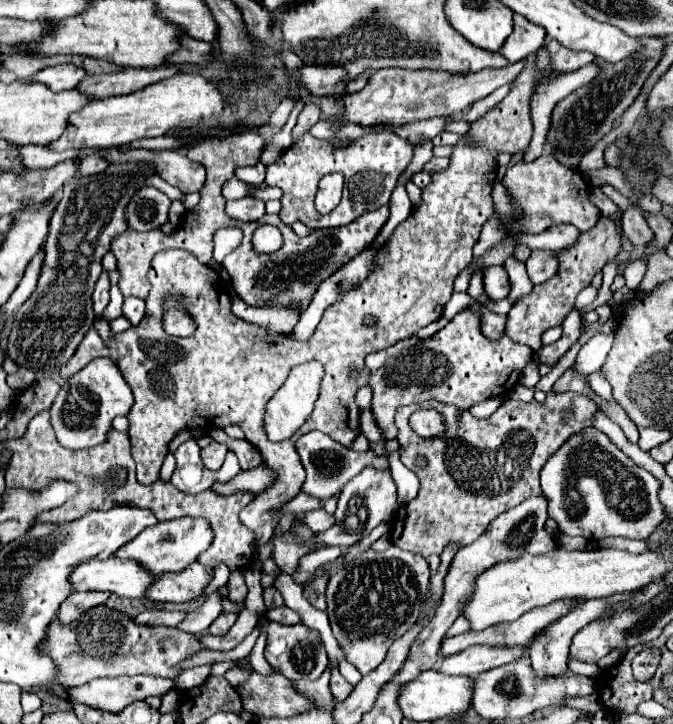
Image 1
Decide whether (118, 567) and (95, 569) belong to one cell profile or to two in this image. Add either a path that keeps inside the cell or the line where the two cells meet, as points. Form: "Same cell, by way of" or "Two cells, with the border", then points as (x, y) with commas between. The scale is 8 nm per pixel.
Same cell, by way of (106, 569)

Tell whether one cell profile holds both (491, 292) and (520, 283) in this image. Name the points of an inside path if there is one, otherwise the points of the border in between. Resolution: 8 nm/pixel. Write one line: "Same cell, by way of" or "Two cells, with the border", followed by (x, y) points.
Two cells, with the border (502, 265), (507, 271), (507, 274), (509, 276), (509, 282), (511, 284), (511, 290), (507, 298)

